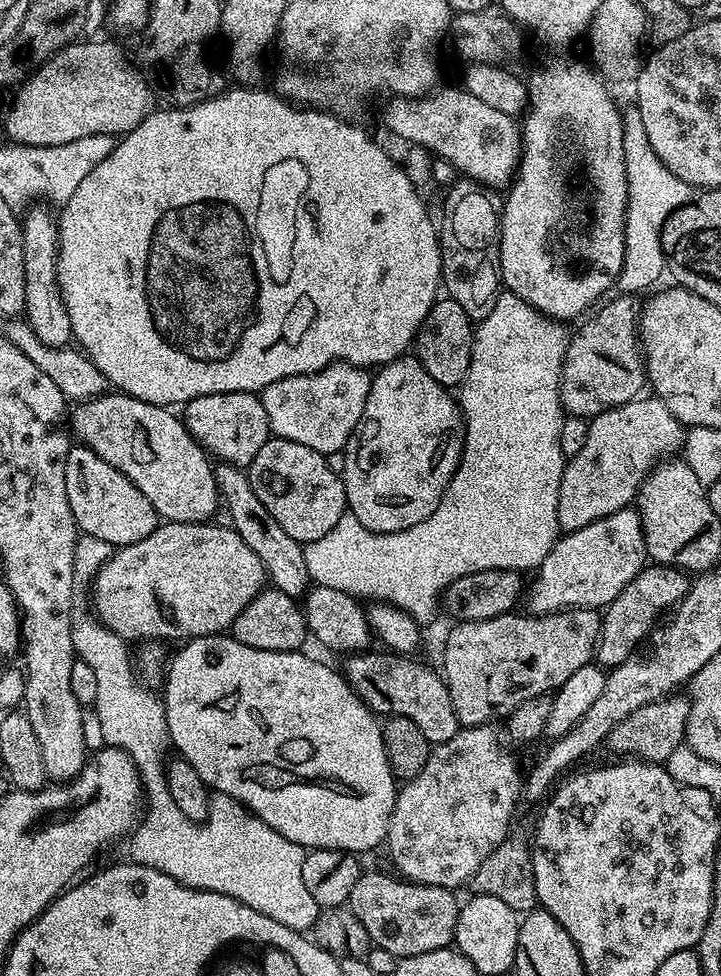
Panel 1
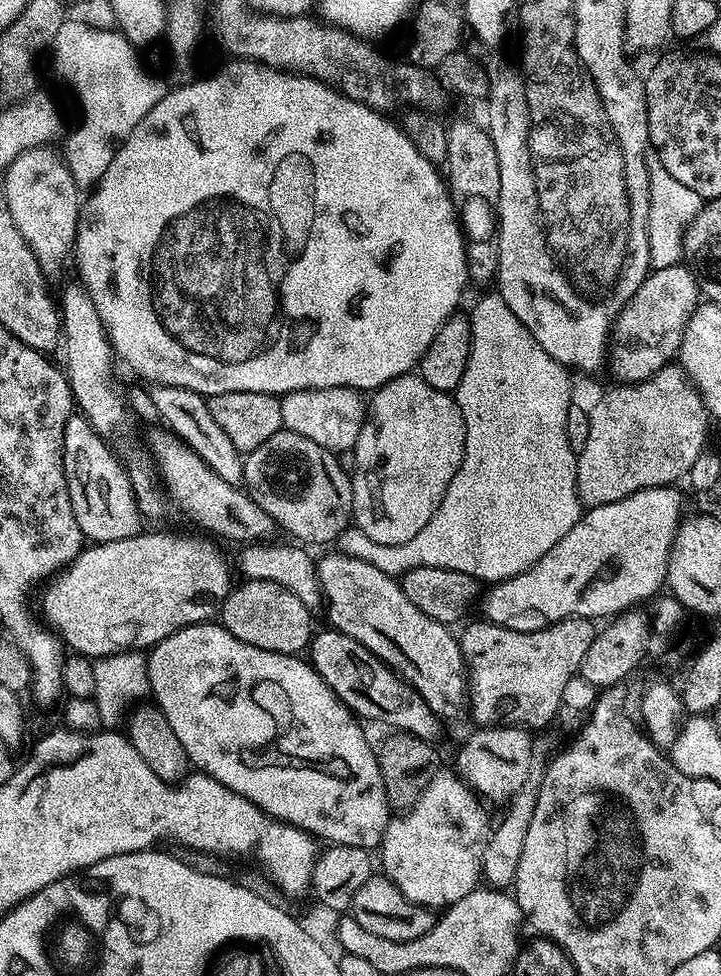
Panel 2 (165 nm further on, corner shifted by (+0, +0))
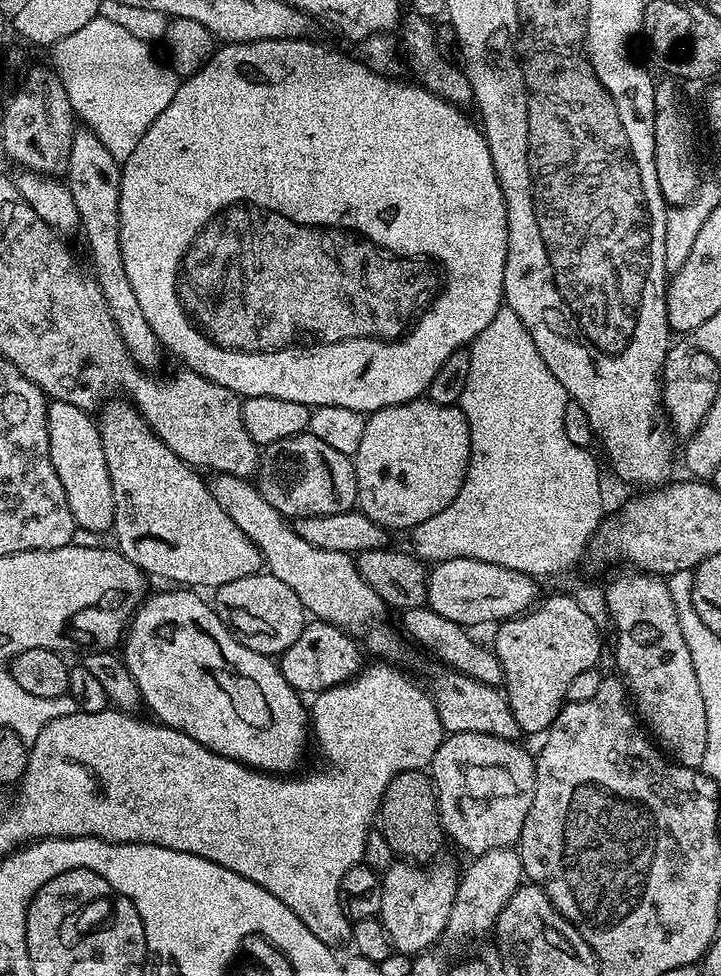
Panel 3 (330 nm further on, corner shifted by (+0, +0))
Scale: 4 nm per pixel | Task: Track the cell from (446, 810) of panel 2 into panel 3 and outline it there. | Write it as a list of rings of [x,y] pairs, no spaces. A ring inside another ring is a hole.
[[[412,862],[396,863],[382,876],[382,906],[378,919],[397,953],[420,954],[431,949],[428,947],[439,936],[445,935],[456,897],[458,872],[448,864],[440,864],[441,862],[431,866],[417,866]]]

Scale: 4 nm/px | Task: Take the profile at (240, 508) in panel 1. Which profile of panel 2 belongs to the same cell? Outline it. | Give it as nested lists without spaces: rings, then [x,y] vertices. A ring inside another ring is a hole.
[[[153,383],[150,388],[153,398],[154,408],[160,415],[159,423],[173,437],[202,458],[206,466],[218,474],[226,482],[239,485],[244,479],[244,456],[236,449],[234,442],[230,442],[230,437],[218,427],[218,422],[210,415],[210,406],[207,399],[200,396],[194,390],[186,390],[182,386],[172,386],[170,384]]]

